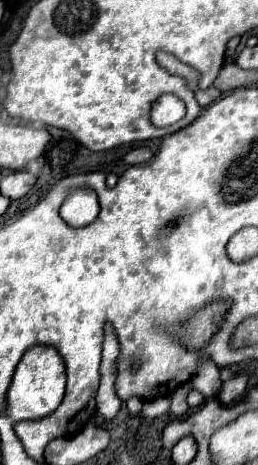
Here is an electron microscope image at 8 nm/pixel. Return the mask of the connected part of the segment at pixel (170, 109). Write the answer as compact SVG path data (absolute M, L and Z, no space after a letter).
M165 94L161 96L151 110L151 122L155 126L169 126L177 120L181 120L186 113L186 108L181 100L177 100L177 96L173 94Z

